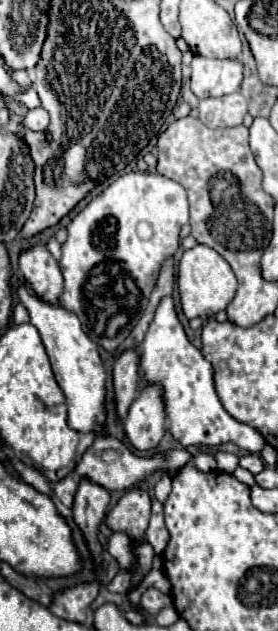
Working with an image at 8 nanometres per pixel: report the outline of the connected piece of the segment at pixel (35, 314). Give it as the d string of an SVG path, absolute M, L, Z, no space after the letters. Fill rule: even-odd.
M27 282L19 284L17 296L19 296L19 302L25 306L25 310L29 312L29 318L31 318L29 322L39 330L43 346L53 366L53 374L61 390L65 392L67 406L69 406L69 426L79 432L97 430L97 434L101 434L105 424L105 416L103 416L105 368L99 358L95 342L91 342L91 338L83 332L79 318L71 310L67 310L61 304L51 304L41 300L37 294L31 292Z

